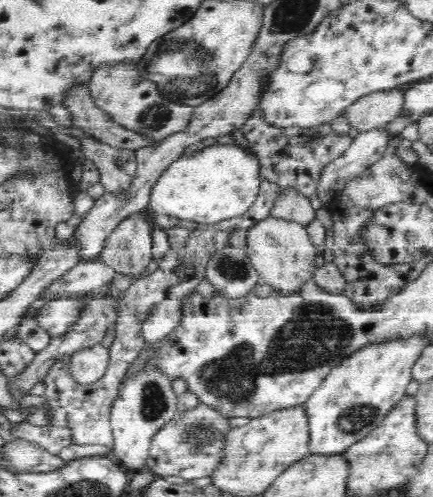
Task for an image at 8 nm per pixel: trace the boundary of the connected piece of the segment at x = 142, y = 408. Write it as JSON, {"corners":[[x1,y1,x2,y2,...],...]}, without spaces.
{"corners":[[143,370,139,376,124,383,121,394,111,409,109,421,113,435,109,455,124,471,146,471,152,443,156,441,159,431,176,417,177,403,171,383,168,379,161,378,161,375,148,375]]}

